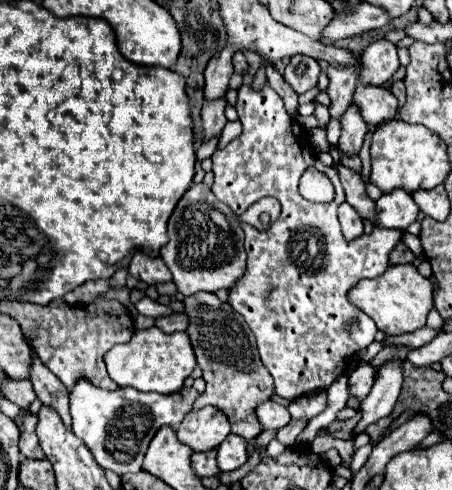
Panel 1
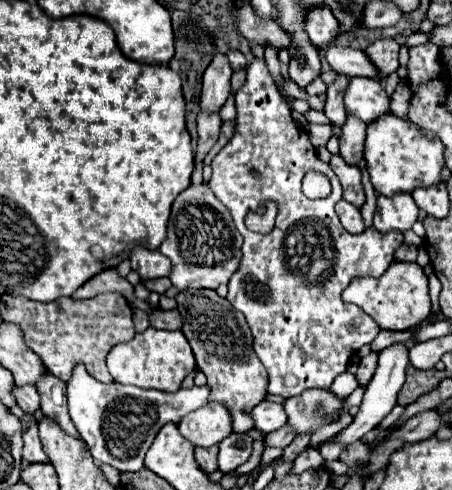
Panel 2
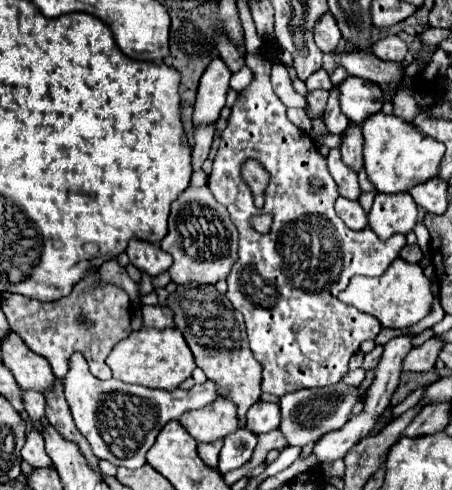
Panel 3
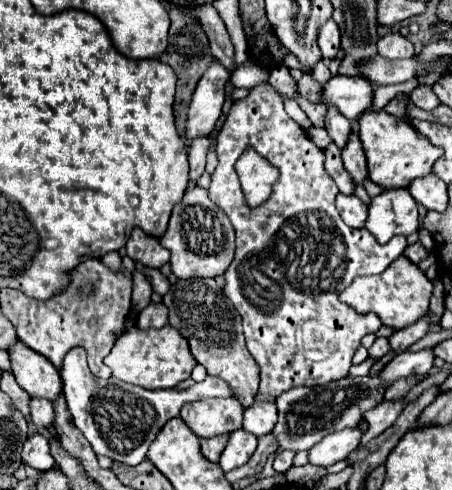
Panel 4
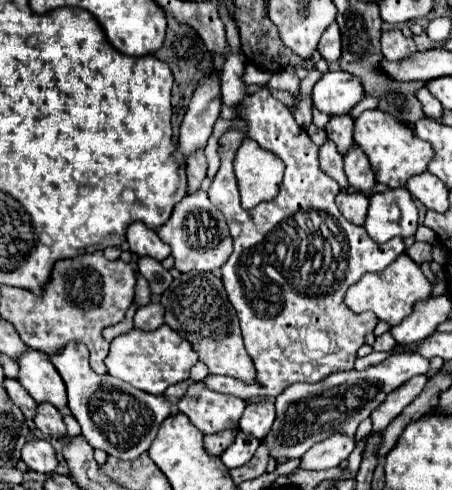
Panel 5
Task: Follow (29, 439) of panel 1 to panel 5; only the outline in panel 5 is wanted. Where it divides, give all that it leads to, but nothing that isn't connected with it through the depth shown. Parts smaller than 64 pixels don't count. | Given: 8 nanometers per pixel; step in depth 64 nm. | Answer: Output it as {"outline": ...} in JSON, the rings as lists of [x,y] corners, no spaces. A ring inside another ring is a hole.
{"outline":[[[30,438],[22,448],[22,460],[30,470],[42,472],[42,474],[50,474],[58,466],[56,452],[52,444],[44,438]]]}

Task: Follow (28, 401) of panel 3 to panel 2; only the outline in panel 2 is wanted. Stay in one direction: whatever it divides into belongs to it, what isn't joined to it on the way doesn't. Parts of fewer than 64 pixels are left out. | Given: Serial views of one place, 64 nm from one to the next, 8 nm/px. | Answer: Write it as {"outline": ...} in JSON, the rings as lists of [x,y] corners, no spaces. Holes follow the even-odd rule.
{"outline":[[[32,384],[14,386],[12,396],[16,398],[16,404],[28,414],[32,414],[36,408],[40,408],[40,396],[38,396],[38,392],[36,392],[36,388]]]}

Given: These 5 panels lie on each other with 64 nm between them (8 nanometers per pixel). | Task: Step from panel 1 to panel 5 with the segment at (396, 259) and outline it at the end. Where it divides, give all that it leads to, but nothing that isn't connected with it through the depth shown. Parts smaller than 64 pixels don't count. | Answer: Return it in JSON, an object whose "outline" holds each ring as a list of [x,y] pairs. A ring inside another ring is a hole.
{"outline":[[[414,242],[414,246],[406,248],[406,254],[408,254],[416,264],[422,264],[422,262],[430,262],[430,260],[432,260],[430,250],[432,250],[432,244],[428,244],[428,242]]]}

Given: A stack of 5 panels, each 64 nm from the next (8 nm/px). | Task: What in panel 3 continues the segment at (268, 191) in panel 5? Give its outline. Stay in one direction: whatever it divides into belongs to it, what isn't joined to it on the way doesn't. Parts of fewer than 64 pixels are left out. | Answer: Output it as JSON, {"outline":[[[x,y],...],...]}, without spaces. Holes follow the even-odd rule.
{"outline":[[[248,160],[242,166],[242,176],[248,182],[252,194],[254,194],[254,204],[258,208],[262,208],[264,204],[264,188],[268,186],[268,172],[256,162],[256,160]]]}

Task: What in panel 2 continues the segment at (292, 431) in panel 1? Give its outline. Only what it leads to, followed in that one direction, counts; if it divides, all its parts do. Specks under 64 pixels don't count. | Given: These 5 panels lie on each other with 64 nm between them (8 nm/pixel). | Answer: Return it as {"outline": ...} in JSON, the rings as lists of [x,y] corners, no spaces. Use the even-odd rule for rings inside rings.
{"outline":[[[286,424],[286,426],[282,426],[282,428],[278,428],[276,432],[266,434],[266,446],[286,448],[292,440],[294,440],[294,436],[292,436],[292,428],[288,428],[288,424]]]}

